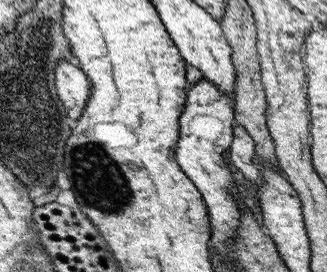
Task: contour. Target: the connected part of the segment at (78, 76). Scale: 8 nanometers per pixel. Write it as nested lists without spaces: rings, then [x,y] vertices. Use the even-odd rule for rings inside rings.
[[[59,61],[53,67],[54,86],[66,116],[77,122],[91,93],[89,78],[74,62]]]

